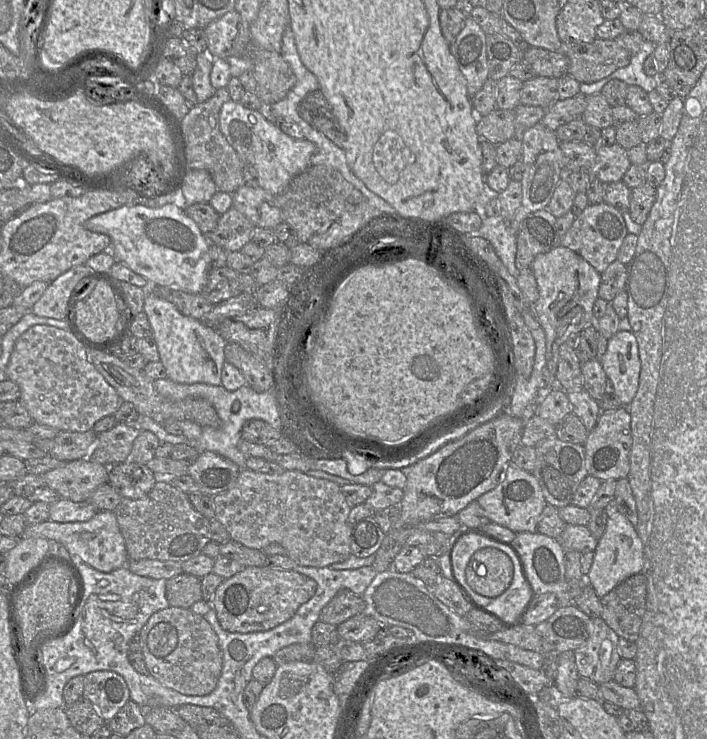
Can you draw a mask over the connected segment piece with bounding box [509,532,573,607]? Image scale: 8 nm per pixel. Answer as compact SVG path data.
M519 532L513 541L509 541L517 554L523 559L529 580L536 595L553 593L556 595L559 607L573 604L570 596L570 585L565 574L565 554L559 540L539 532Z

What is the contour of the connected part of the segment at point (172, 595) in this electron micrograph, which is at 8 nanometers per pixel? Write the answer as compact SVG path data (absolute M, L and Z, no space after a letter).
M180 573L166 581L166 597L169 606L190 608L194 603L203 599L201 578Z

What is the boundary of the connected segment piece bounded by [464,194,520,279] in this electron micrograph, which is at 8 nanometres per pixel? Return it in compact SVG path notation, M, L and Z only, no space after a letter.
M481 196L475 205L475 212L480 216L482 223L480 228L471 233L464 233L470 236L480 236L488 240L493 246L495 252L508 269L508 272L516 279L519 276L519 270L516 267L516 241L517 235L509 225L509 220L502 216L490 217L486 214L486 196Z

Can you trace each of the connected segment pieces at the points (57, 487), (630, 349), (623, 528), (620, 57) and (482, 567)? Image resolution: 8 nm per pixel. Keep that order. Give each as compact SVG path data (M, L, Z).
M86 457L39 476L60 498L81 502L86 501L100 485L108 482L109 467Z
M632 331L614 334L600 363L621 405L628 406L637 392L641 370L639 347Z
M617 512L608 517L605 532L594 550L592 566L585 576L586 581L602 598L627 578L641 573L644 564L644 547L635 526L622 513Z
M596 38L590 43L563 46L569 59L568 75L579 83L594 83L627 66L632 54L618 39Z
M485 547L470 558L465 576L468 585L477 594L497 598L510 586L514 566L509 556L500 549Z

